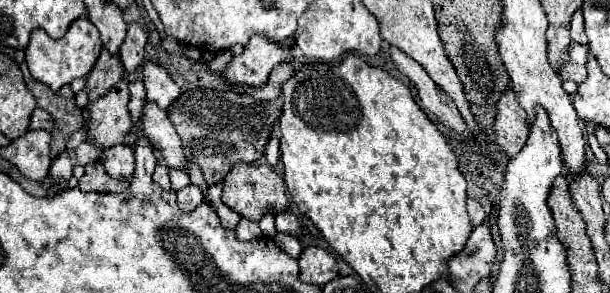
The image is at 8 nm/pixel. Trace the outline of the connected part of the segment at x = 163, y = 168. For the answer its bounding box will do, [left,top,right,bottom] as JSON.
[154,164,172,190]

